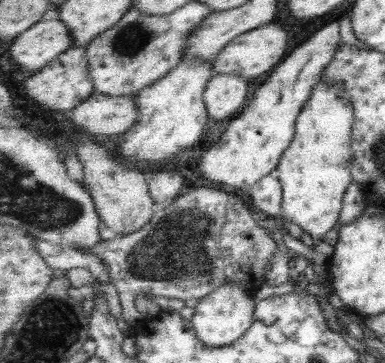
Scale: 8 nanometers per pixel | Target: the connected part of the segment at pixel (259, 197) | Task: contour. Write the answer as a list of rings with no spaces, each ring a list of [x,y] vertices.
[[[276,174],[266,176],[260,183],[250,188],[253,204],[276,222],[283,216],[284,186]]]

